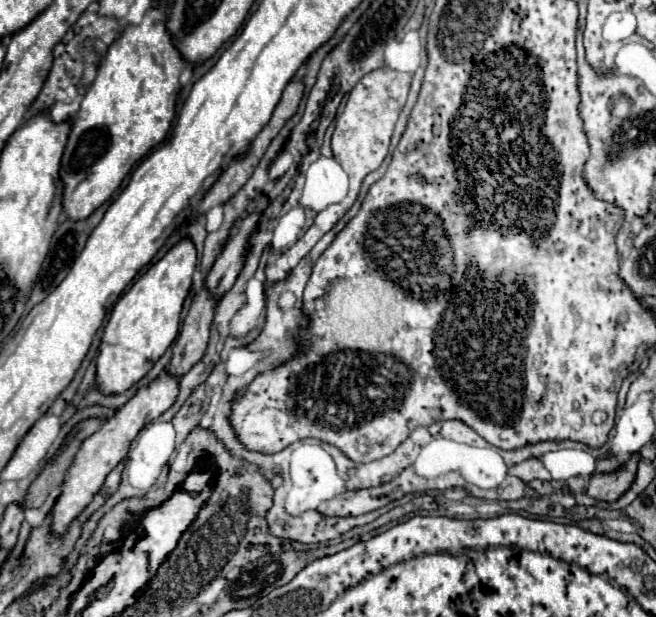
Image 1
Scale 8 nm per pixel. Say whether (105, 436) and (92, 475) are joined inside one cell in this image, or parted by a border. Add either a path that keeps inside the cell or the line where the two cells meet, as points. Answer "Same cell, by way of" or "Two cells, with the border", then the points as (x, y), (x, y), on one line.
Same cell, by way of (104, 456)

